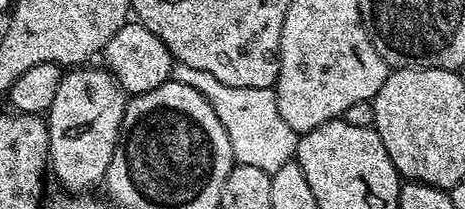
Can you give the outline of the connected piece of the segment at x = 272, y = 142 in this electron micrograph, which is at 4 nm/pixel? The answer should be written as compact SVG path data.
M183 62L174 65L170 77L180 84L188 84L188 88L196 88L196 92L200 92L204 100L212 104L212 112L220 116L220 124L224 124L228 132L237 165L249 164L252 168L260 168L271 175L284 168L284 164L288 164L297 155L300 136L295 130L288 128L288 124L284 124L284 116L280 116L280 108L276 108L273 89L232 88L216 80L212 72L188 68L188 64Z

